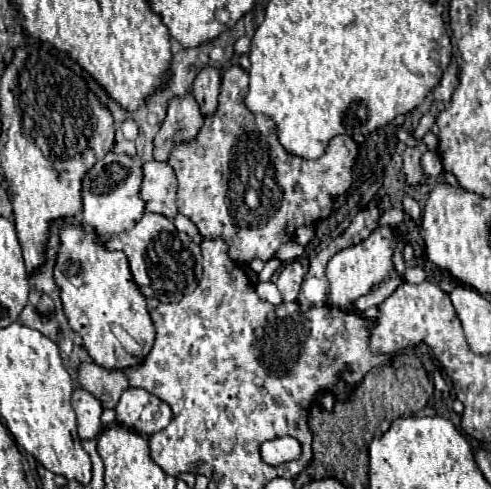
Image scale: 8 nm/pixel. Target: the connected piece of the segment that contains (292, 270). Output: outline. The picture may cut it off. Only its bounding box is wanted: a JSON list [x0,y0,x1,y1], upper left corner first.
[277,261,305,303]

